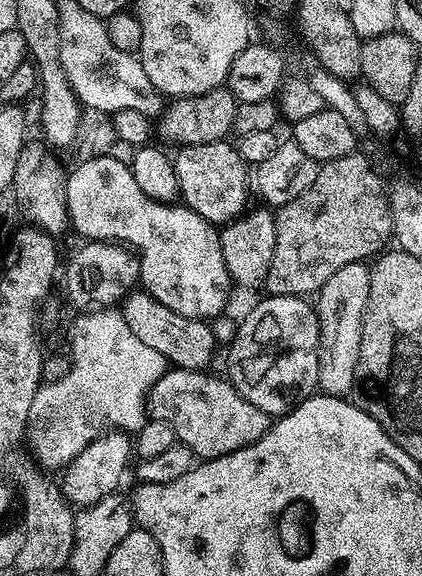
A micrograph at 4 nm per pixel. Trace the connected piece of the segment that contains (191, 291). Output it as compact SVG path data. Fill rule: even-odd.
M96 156L87 158L74 173L72 170L65 178L67 211L72 232L77 232L81 239L116 241L136 250L141 258L140 284L144 292L159 299L163 307L171 307L171 311L196 321L210 319L209 317L220 318L226 312L225 304L229 301L229 289L231 290L227 263L223 263L220 232L208 221L204 221L194 209L185 208L184 204L152 201L147 195L143 195L129 165L119 163L119 159Z

